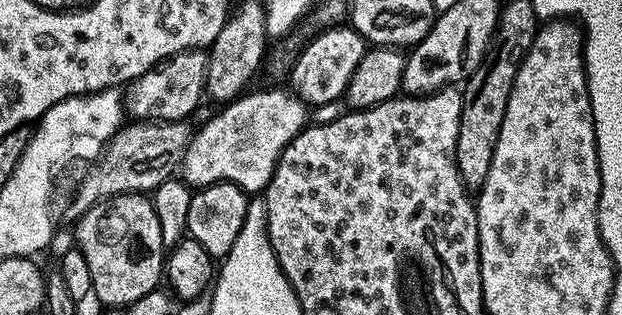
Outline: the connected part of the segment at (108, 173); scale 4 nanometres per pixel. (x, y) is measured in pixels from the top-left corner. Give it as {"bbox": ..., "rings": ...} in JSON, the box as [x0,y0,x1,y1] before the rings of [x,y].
{"bbox":[72,121,194,220],"rings":[[[132,121],[127,125],[121,126],[120,130],[116,132],[115,138],[111,139],[104,149],[103,155],[100,156],[99,159],[95,160],[94,167],[96,167],[96,172],[93,173],[92,179],[88,179],[85,183],[80,183],[76,187],[76,196],[72,199],[72,216],[73,220],[81,219],[84,215],[85,211],[88,208],[95,205],[95,203],[99,203],[100,200],[109,198],[113,195],[135,195],[137,193],[151,193],[155,191],[158,185],[162,185],[167,181],[167,179],[173,178],[177,174],[178,168],[180,166],[180,162],[182,161],[182,157],[186,153],[186,149],[188,148],[188,143],[191,141],[192,136],[194,134],[193,128],[188,128],[189,124],[187,122],[181,121],[179,123],[154,123],[151,121]]]}

